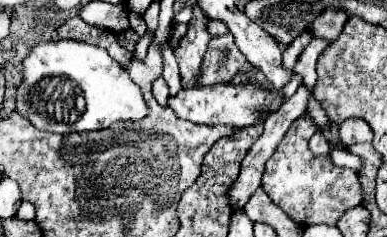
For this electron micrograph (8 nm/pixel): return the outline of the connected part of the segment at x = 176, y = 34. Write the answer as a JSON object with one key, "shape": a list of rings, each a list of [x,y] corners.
{"shape":[[[178,24],[176,27],[173,27],[168,39],[168,43],[173,51],[178,47],[179,41],[186,34],[187,30],[187,24]]]}

